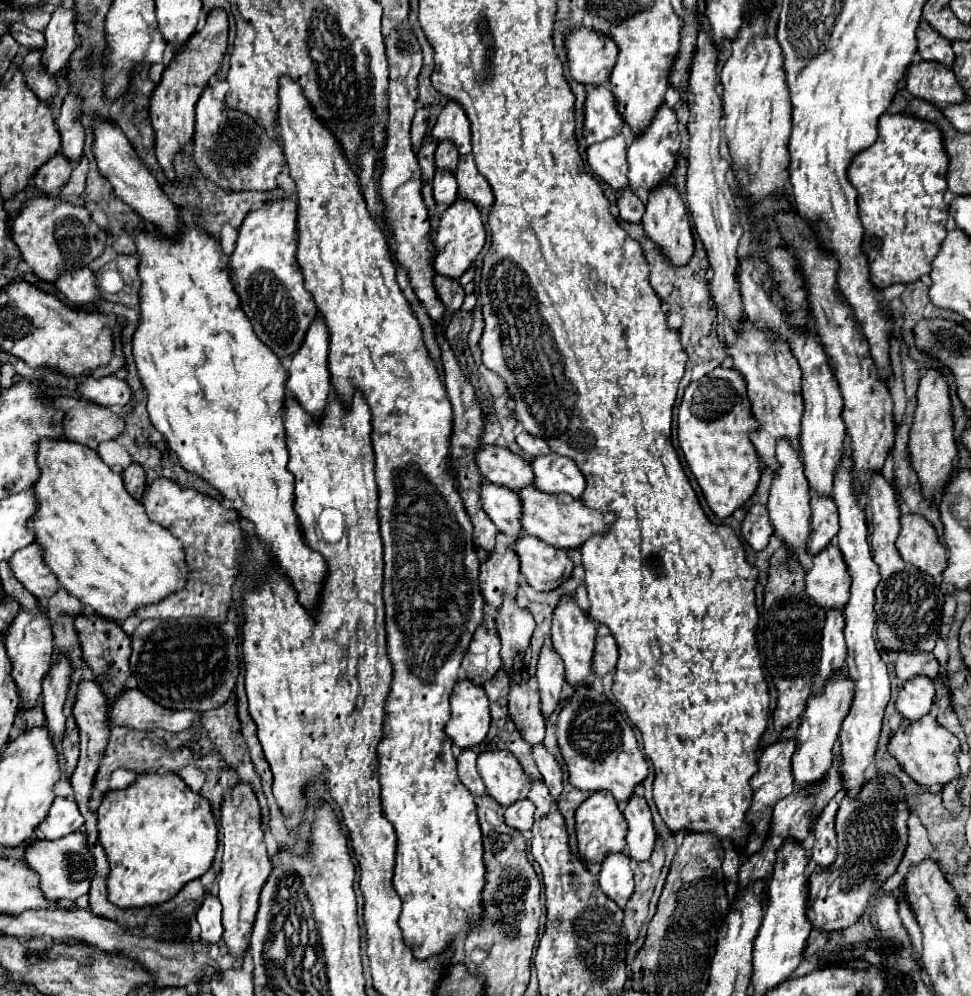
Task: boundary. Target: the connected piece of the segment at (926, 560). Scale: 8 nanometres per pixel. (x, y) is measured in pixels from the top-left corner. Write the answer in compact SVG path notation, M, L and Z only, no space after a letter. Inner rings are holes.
M919 514L901 518L901 534L895 542L899 554L909 564L929 576L939 576L947 568L947 550L939 544L935 528Z

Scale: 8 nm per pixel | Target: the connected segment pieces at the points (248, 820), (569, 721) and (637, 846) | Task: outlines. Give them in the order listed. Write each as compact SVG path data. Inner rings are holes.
M247 784L233 786L221 806L221 828L223 828L223 868L217 880L219 900L223 904L223 942L233 958L243 958L249 950L247 936L253 930L259 890L271 872L271 860L263 842L263 832L259 830L259 804Z
M581 684L579 688L573 690L573 694L567 698L563 708L559 710L559 718L555 726L557 726L557 742L559 742L563 760L569 768L569 784L573 788L585 790L585 792L611 790L619 802L625 802L635 792L635 786L647 776L647 762L639 750L637 738L629 720L625 720L625 716L617 710L617 706L611 706L609 698L597 692L593 684L591 686Z
M633 794L623 808L623 816L629 824L627 832L627 848L625 852L637 860L643 862L651 856L653 844L655 844L655 830L653 830L653 820L651 820L651 810L645 802L643 796Z

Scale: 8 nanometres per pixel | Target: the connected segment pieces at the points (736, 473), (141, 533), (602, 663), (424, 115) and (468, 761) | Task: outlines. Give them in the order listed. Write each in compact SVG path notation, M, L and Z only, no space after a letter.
M717 366L701 380L691 382L679 404L679 446L697 478L709 508L723 520L741 508L757 490L761 468L751 436L759 430L759 420L751 412L743 374L735 368Z
M45 438L37 444L37 466L41 476L31 486L31 492L39 500L39 506L27 522L27 528L35 534L35 544L43 550L45 566L69 594L91 606L95 614L123 620L135 608L159 602L163 596L173 594L173 590L183 588L187 570L181 542L173 538L169 530L147 518L143 506L127 494L123 478L115 474L95 450L79 446L77 442Z
M599 624L597 626L597 640L595 640L595 652L593 652L593 672L595 676L605 676L607 672L615 670L615 662L617 662L617 642L611 636L609 628Z
M419 108L415 118L413 118L413 126L411 126L411 144L413 148L417 150L421 146L421 140L425 138L427 134L427 118L429 118L429 112L425 108Z
M471 748L461 750L461 754L457 758L457 774L459 774L461 782L471 790L471 794L485 794L485 786L479 778L475 760L477 760L477 754Z

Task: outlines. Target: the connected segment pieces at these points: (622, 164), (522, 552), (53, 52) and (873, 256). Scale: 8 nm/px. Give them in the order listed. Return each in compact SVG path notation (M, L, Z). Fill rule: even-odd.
M619 134L619 138L609 138L607 142L599 142L587 148L587 162L591 170L599 178L603 178L615 192L629 188L625 152L627 142L623 134Z
M519 536L509 546L521 560L521 574L527 578L529 586L535 590L553 590L559 586L559 580L569 578L573 572L573 562L563 550L547 546L535 536Z
M57 8L45 28L45 48L41 56L49 74L57 74L65 68L71 52L77 48L75 36L75 12Z
M883 114L878 122L878 130L879 138L877 138L877 142L873 146L869 146L867 150L861 150L859 154L855 154L855 158L851 160L849 180L851 180L851 184L857 190L857 196L859 196L859 218L861 218L861 224L865 228L863 242L861 242L861 252L867 256L867 264L869 264L869 270L871 270L871 284L877 290L883 290L883 288L887 288L891 284L915 282L923 274L931 272L931 262L937 256L937 252L941 248L941 242L947 236L947 220L949 220L949 210L947 208L949 206L945 202L945 192L947 192L947 180L945 180L945 174L947 174L947 154L945 154L943 144L941 144L941 132L931 122L923 122L923 120L913 118L909 114Z

